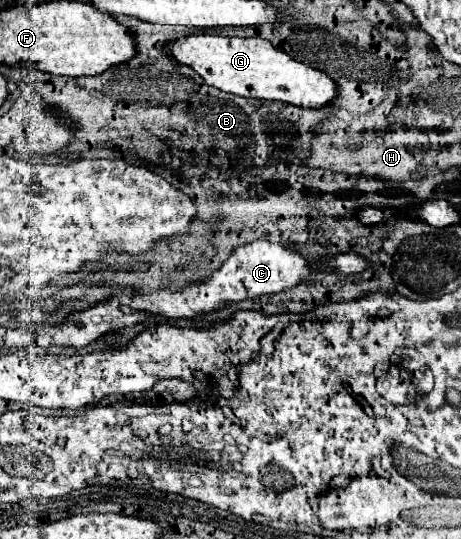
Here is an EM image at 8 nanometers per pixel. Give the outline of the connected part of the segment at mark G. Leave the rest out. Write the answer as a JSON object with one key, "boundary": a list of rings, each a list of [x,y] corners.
{"boundary":[[[191,35],[171,41],[169,55],[193,67],[209,85],[241,97],[283,101],[297,107],[321,109],[327,107],[339,93],[337,83],[319,69],[313,69],[291,55],[275,49],[261,37],[223,37],[223,35]]]}

